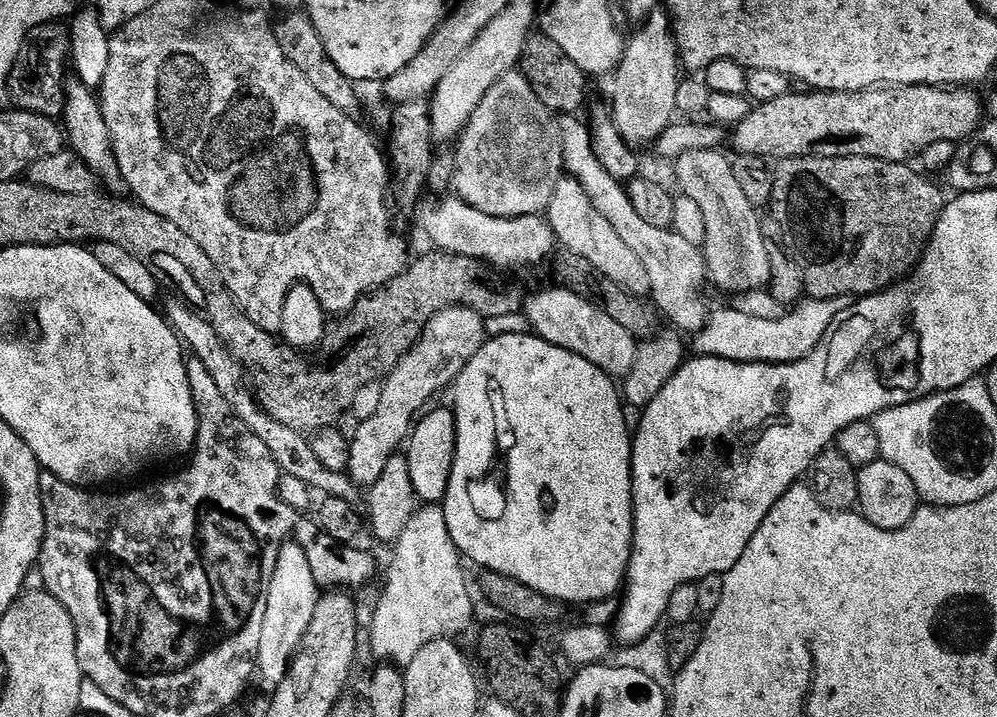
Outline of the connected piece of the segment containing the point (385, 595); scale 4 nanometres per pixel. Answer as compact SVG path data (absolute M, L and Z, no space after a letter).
M417 507L394 549L396 557L388 572L388 585L380 592L380 601L372 612L372 625L368 628L377 661L406 666L414 662L414 654L422 646L452 634L448 632L466 631L472 624L472 614L480 626L505 621L502 610L489 600L477 599L472 608L468 580L460 569L462 557L448 533L443 507Z

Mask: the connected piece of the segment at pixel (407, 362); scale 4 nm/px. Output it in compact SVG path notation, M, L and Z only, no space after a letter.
M447 308L430 318L414 347L400 359L398 366L383 381L382 403L378 410L372 417L360 421L358 432L350 443L347 475L353 483L368 490L378 482L386 462L407 441L418 414L429 407L428 399L438 395L447 384L448 387L455 385L460 371L484 345L484 321L485 317L479 316L473 308Z

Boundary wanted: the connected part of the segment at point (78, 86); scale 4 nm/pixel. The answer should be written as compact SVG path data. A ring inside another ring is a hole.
M75 78L69 79L64 86L64 104L62 111L62 131L70 145L82 162L92 171L97 181L111 195L120 198L125 195L126 185L122 178L122 170L118 166L118 158L112 149L110 126L106 126L106 118L102 114L100 97L95 91ZM105 184L105 185L104 185Z

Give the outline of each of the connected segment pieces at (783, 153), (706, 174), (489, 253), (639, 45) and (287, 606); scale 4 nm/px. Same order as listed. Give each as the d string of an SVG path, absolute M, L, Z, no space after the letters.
M902 84L873 86L863 92L825 92L823 90L789 91L774 102L756 104L742 122L731 129L730 144L742 156L757 156L769 162L789 160L795 156L865 156L879 160L907 161L919 157L932 143L951 140L963 142L981 127L980 100L975 91L964 86Z
M690 150L674 161L679 191L698 205L706 220L706 238L702 245L706 276L722 291L731 294L767 289L770 254L766 254L766 242L762 238L762 216L738 186L732 160L722 153L720 150Z
M448 194L443 199L425 199L419 205L419 212L421 230L436 243L433 245L439 251L448 252L452 256L480 260L493 269L532 268L535 264L542 263L548 255L549 259L558 244L552 227L540 216L494 218L490 214L482 214L480 210L474 210L455 194Z
M657 10L639 25L640 28L631 37L627 37L624 45L624 54L620 57L620 67L616 69L612 80L612 120L617 132L630 146L636 144L651 145L659 139L661 133L673 123L677 115L676 99L682 79L682 61L676 46L676 37L672 31L672 18L667 11Z
M286 542L280 547L274 574L270 578L270 590L266 594L266 618L262 618L262 634L258 638L258 680L261 680L268 690L277 688L282 678L286 678L292 656L304 637L306 626L310 626L314 606L322 595L314 578L314 570L310 570L305 545L292 543Z

